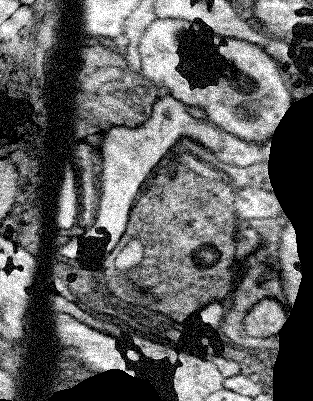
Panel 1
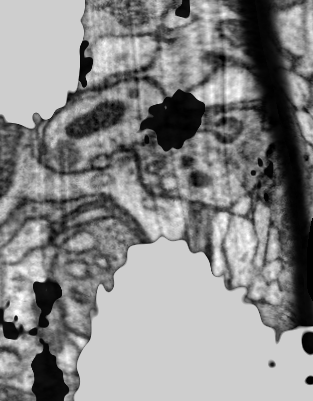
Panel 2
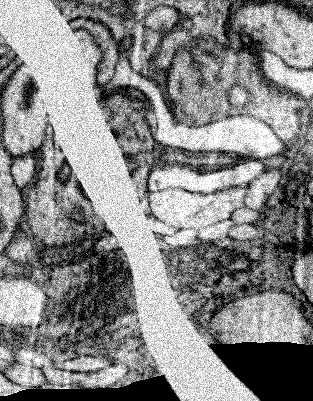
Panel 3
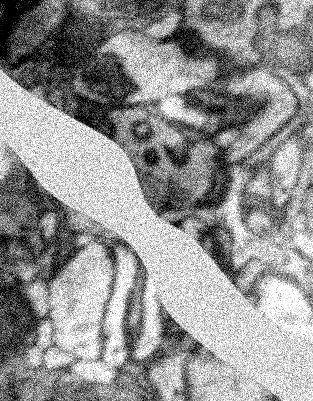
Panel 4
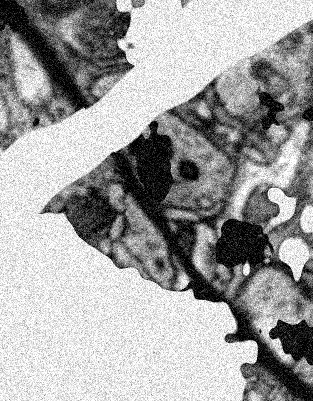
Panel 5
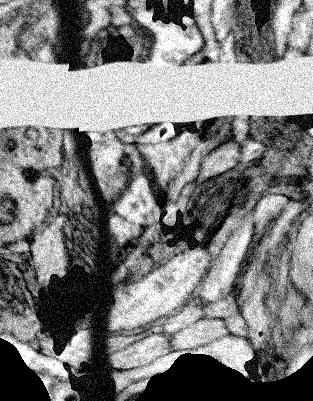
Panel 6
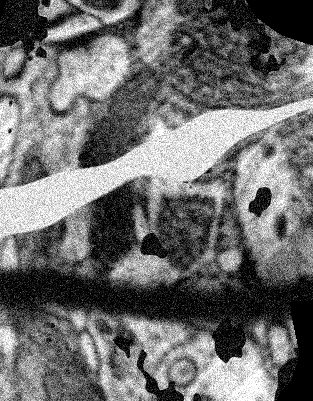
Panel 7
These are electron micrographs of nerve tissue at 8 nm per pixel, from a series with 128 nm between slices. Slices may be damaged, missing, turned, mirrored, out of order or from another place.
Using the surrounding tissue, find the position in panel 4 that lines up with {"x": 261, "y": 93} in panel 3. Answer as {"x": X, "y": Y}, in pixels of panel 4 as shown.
{"x": 175, "y": 355}

